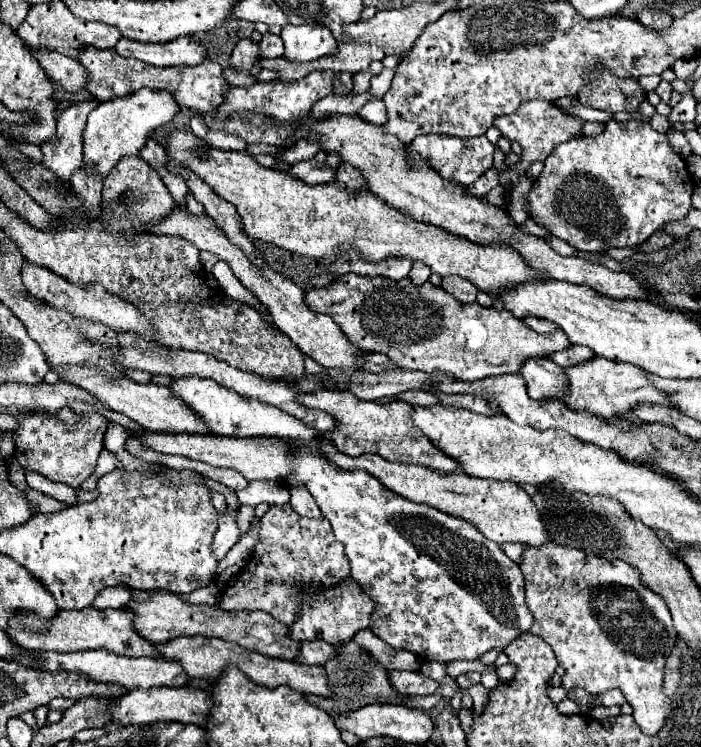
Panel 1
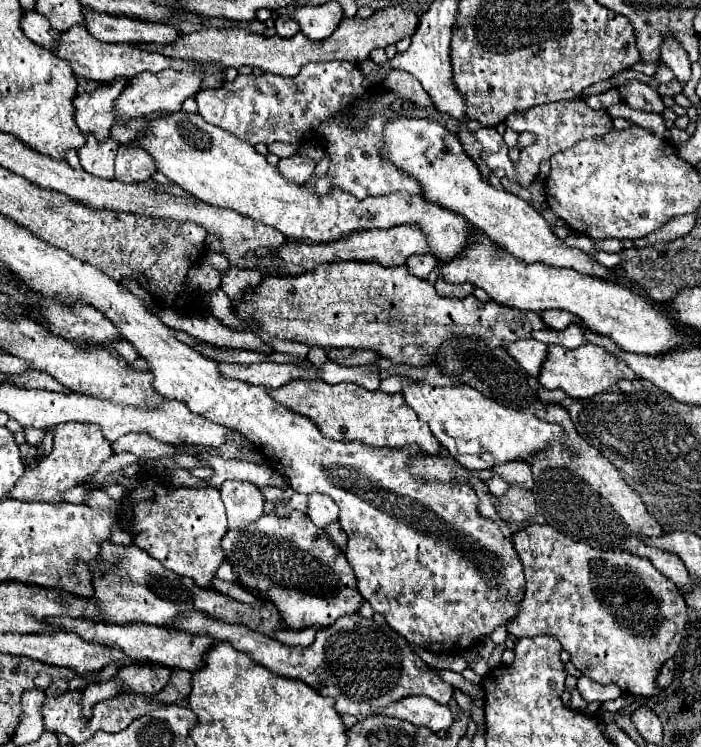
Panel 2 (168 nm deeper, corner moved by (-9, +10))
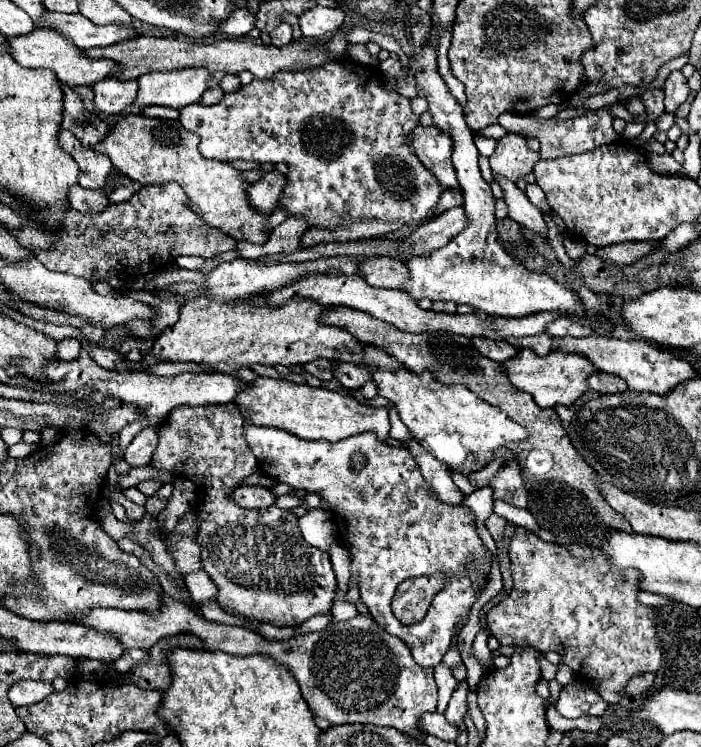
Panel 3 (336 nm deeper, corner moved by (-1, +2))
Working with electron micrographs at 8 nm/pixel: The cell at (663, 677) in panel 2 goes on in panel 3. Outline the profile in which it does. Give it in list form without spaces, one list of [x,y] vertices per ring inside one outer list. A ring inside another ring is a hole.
[[[640,674],[640,676],[632,676],[632,680],[624,686],[624,692],[630,696],[642,696],[650,690],[650,686],[654,684],[654,674]]]

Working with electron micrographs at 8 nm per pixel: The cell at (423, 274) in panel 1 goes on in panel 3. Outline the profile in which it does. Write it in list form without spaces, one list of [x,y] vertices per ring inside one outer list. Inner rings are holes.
[[[368,258],[368,262],[360,262],[358,274],[370,284],[378,288],[402,288],[408,278],[408,270],[396,258]]]

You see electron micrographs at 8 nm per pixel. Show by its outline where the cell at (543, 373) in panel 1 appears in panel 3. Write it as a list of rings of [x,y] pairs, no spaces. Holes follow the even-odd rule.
[[[470,338],[470,340],[474,344],[474,348],[482,356],[486,356],[486,358],[490,358],[494,362],[506,362],[508,358],[516,356],[516,352],[518,352],[518,348],[510,346],[506,340],[500,340],[500,342],[488,340],[488,338]]]

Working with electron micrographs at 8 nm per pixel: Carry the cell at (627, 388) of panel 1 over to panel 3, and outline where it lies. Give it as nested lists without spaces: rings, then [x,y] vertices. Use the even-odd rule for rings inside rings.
[[[530,350],[518,352],[520,354],[510,358],[508,362],[502,362],[502,370],[518,390],[532,394],[536,404],[540,404],[542,408],[554,408],[556,404],[574,404],[574,400],[578,400],[588,390],[588,374],[596,372],[592,362],[580,358],[580,354],[560,354],[558,350],[554,350],[552,354],[536,356]]]

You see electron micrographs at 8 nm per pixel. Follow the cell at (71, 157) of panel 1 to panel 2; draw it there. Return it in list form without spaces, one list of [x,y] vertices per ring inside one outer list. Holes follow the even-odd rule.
[[[116,80],[108,84],[100,84],[94,92],[78,94],[74,98],[74,120],[82,124],[82,132],[86,136],[94,136],[98,142],[110,138],[112,128],[112,102],[120,96],[128,82]]]

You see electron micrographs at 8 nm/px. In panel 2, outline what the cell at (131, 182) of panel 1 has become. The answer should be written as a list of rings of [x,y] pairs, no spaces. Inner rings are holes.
[[[120,144],[116,154],[116,180],[140,182],[148,180],[156,170],[154,158],[144,148]]]

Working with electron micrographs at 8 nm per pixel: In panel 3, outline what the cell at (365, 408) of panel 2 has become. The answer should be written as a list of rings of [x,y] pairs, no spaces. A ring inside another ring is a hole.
[[[258,376],[254,382],[248,382],[248,386],[236,394],[234,402],[248,412],[252,424],[280,428],[304,440],[322,438],[328,442],[336,442],[368,430],[376,432],[376,436],[382,442],[388,440],[388,430],[390,430],[388,408],[364,406],[348,394],[332,392],[326,388],[312,388],[308,384],[294,384],[282,378]]]

